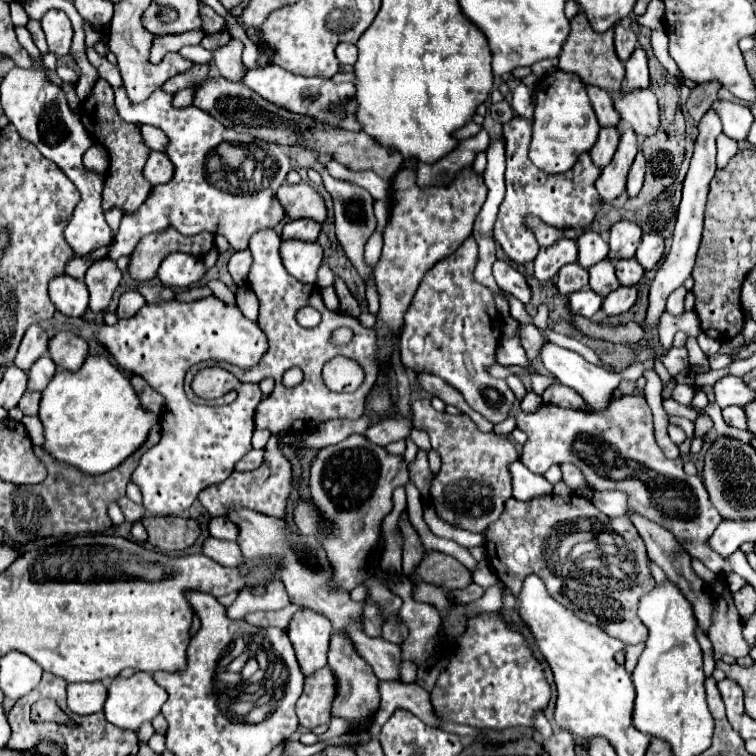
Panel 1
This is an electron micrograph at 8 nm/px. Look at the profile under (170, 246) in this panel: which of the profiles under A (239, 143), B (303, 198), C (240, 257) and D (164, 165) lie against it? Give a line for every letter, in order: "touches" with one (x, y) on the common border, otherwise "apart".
A: touches (173, 229)
B: apart
C: apart
D: apart

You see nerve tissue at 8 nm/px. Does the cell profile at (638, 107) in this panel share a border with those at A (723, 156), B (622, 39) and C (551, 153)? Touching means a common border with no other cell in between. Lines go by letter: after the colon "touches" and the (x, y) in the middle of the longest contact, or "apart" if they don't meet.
A: apart
B: apart
C: apart

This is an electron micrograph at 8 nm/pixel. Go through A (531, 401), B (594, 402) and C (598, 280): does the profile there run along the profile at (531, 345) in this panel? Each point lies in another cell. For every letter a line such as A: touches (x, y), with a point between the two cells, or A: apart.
A: apart
B: touches (539, 347)
C: apart

